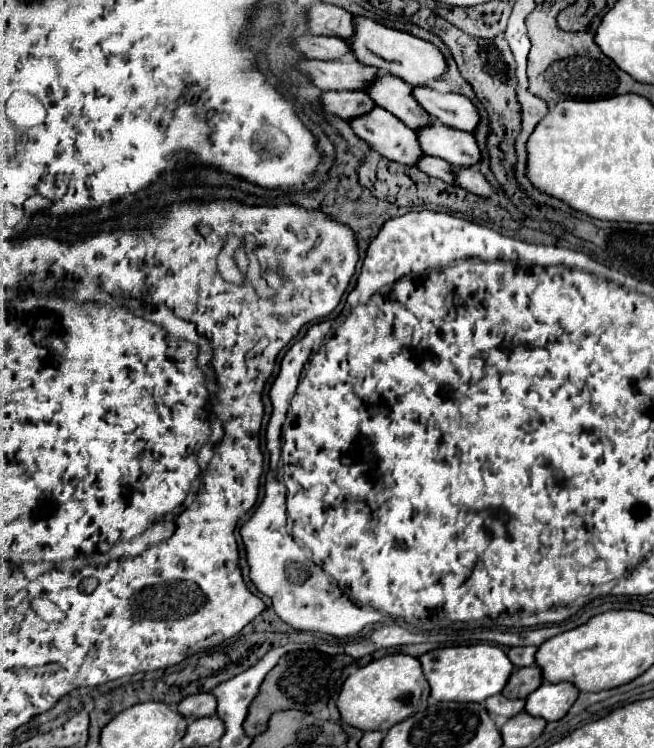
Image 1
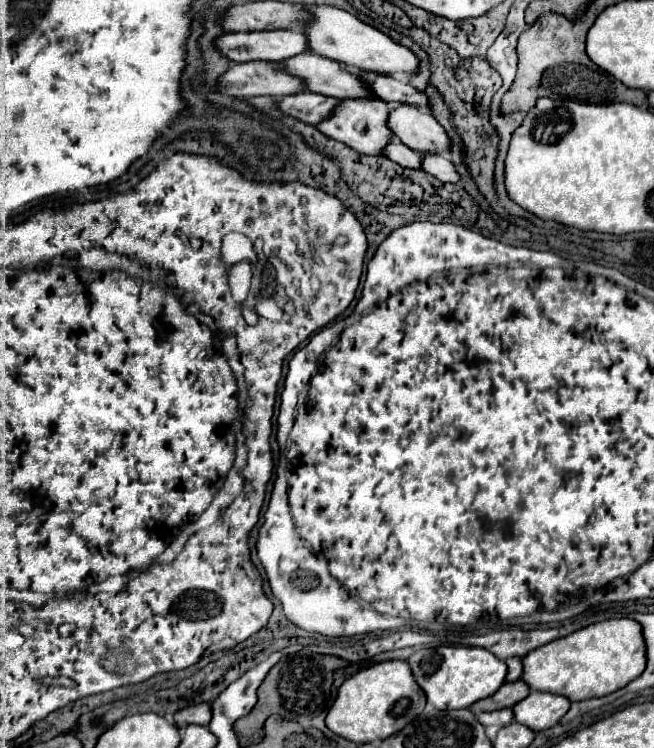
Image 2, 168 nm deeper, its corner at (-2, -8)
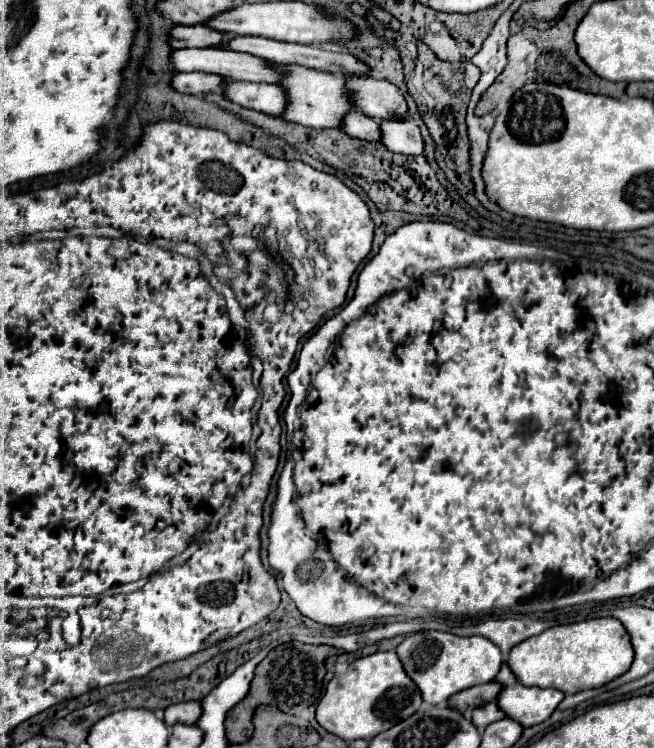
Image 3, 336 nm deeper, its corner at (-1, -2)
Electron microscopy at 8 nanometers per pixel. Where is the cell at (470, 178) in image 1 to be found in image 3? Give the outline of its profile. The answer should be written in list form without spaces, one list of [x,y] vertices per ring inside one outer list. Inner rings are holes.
[[[400,120],[400,122],[382,122],[382,144],[398,154],[406,156],[424,156],[424,140],[420,128],[414,120]]]

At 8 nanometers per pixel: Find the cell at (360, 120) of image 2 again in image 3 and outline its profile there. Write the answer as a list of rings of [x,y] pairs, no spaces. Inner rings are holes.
[[[276,64],[276,68],[286,72],[282,86],[286,88],[286,92],[290,96],[290,106],[282,116],[284,120],[298,122],[298,124],[304,124],[310,128],[342,130],[342,118],[346,112],[352,110],[352,100],[348,100],[348,96],[344,96],[344,76],[310,70],[310,68],[298,66],[298,64],[290,64],[290,66]]]

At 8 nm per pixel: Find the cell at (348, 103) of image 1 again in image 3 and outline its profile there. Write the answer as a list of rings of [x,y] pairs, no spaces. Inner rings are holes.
[[[228,82],[224,86],[224,92],[232,102],[272,116],[282,116],[284,104],[288,104],[288,98],[284,96],[284,88],[276,88],[276,84]]]

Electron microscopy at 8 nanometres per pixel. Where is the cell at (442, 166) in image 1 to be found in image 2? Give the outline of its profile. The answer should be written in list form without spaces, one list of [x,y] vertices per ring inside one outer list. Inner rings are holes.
[[[391,138],[391,142],[383,148],[383,154],[385,154],[389,160],[397,162],[399,166],[413,166],[413,168],[421,168],[421,158],[419,158],[419,154],[417,154],[415,150],[407,148],[405,144],[397,142],[397,138]]]

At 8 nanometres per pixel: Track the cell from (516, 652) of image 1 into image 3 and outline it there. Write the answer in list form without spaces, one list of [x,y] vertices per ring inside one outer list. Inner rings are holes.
[[[506,662],[500,668],[496,680],[500,680],[500,684],[504,686],[498,698],[498,706],[506,712],[506,716],[514,718],[524,728],[548,720],[564,698],[564,694],[554,688],[542,690],[520,684],[514,672],[506,668]]]

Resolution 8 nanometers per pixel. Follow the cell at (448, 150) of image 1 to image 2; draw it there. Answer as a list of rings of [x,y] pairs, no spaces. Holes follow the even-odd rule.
[[[389,104],[389,130],[411,150],[417,152],[447,152],[449,138],[443,126],[423,106]]]

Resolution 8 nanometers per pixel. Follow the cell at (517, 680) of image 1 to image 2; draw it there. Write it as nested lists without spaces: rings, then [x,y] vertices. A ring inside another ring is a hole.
[[[523,680],[505,682],[495,694],[491,694],[489,698],[477,700],[469,710],[473,714],[477,714],[477,712],[491,712],[491,710],[501,710],[501,708],[511,708],[521,698],[525,698],[529,692],[531,690],[529,690],[529,686]]]

